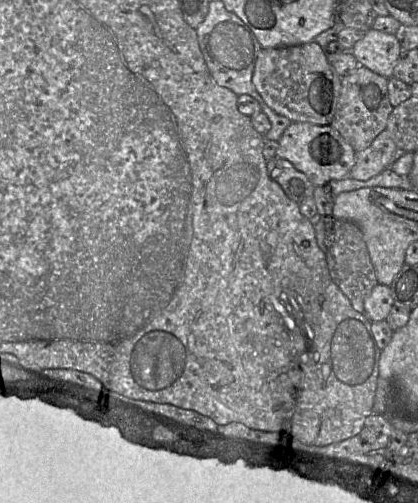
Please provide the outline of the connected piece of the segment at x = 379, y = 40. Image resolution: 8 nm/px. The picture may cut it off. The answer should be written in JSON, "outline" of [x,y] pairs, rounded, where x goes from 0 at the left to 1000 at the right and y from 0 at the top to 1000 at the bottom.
{"outline":[[[895,58],[873,64],[871,74],[842,97],[859,127],[923,155],[940,153],[962,99],[940,68]]]}

